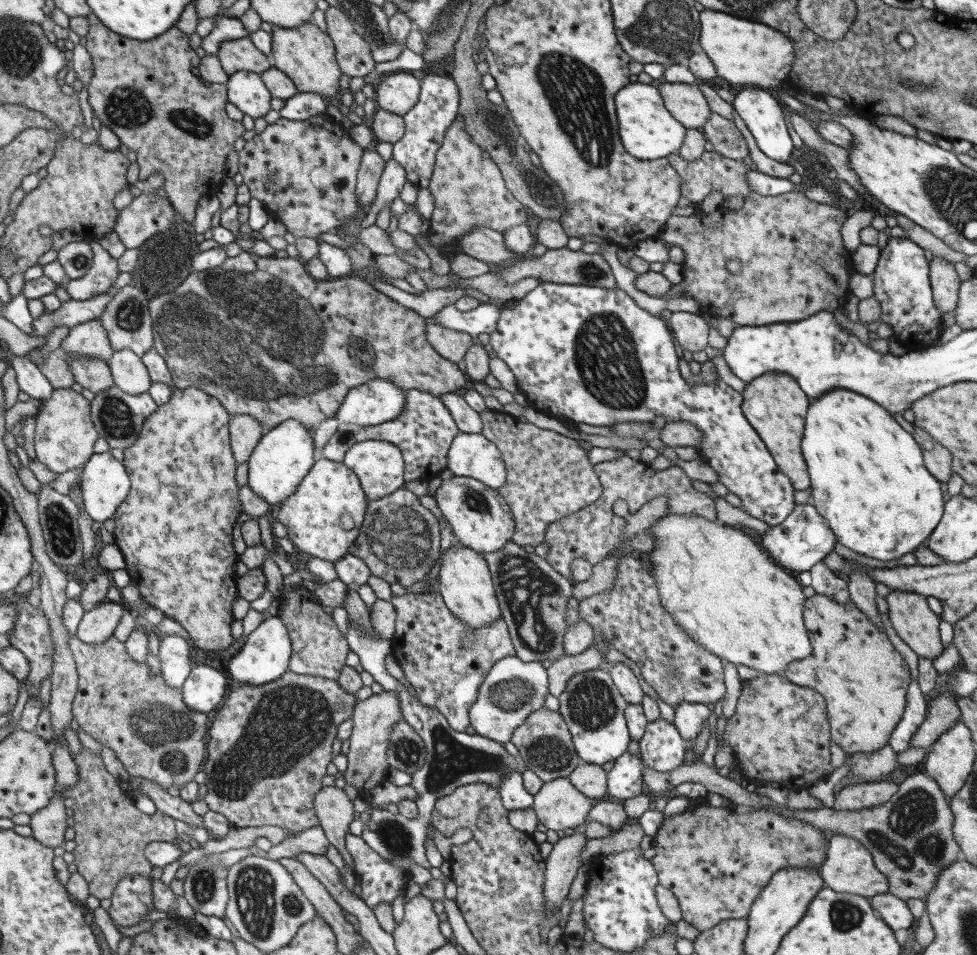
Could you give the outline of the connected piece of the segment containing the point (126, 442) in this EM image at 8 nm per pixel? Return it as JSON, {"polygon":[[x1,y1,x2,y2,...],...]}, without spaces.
{"polygon":[[116,386,110,387,108,391,96,394,91,400,91,417,98,431,99,437,108,442,109,448,130,448,139,437,145,418,148,418,159,406,149,393,128,394,122,392]]}

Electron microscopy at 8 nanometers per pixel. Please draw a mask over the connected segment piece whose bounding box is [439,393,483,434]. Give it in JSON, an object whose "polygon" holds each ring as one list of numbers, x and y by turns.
{"polygon":[[446,393,439,396,439,399,451,412,460,433,480,434,483,429,483,422,479,412,476,412,465,398,455,393]]}

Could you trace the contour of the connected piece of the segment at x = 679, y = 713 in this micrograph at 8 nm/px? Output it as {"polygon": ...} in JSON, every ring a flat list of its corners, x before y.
{"polygon":[[682,701,675,706,676,717,673,724,686,742,696,740,710,712,708,705]]}

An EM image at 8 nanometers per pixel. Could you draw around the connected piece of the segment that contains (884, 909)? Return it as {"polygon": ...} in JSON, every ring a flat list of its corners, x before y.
{"polygon":[[892,893,877,894,869,898,876,914,893,930,910,928,916,922,907,902]]}

